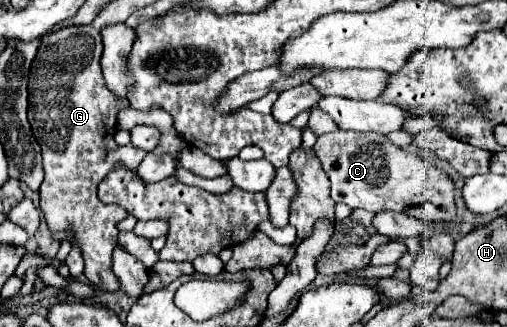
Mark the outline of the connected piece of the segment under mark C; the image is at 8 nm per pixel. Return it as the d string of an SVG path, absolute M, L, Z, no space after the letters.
M333 131L321 135L313 149L329 175L331 199L335 203L345 203L351 209L361 207L371 213L383 209L399 211L433 225L447 225L457 217L455 181L435 165L427 163L423 157L393 145L387 135Z

